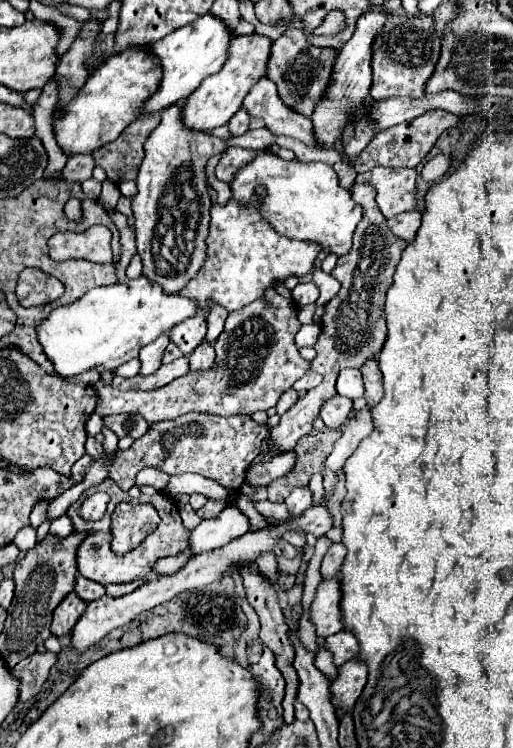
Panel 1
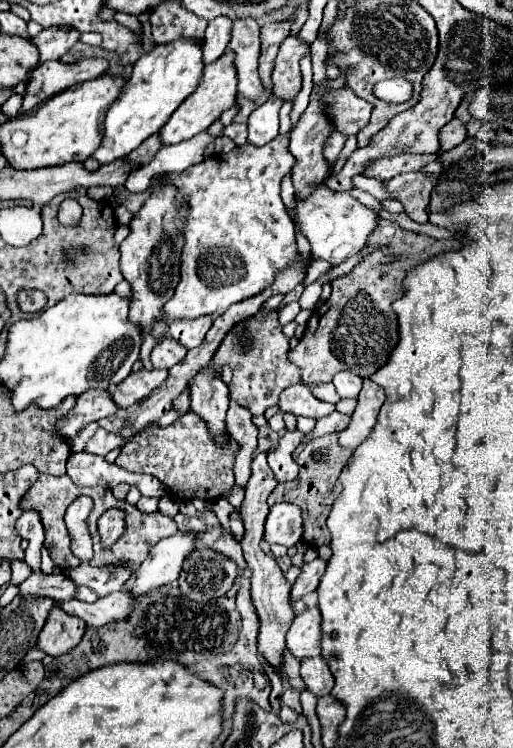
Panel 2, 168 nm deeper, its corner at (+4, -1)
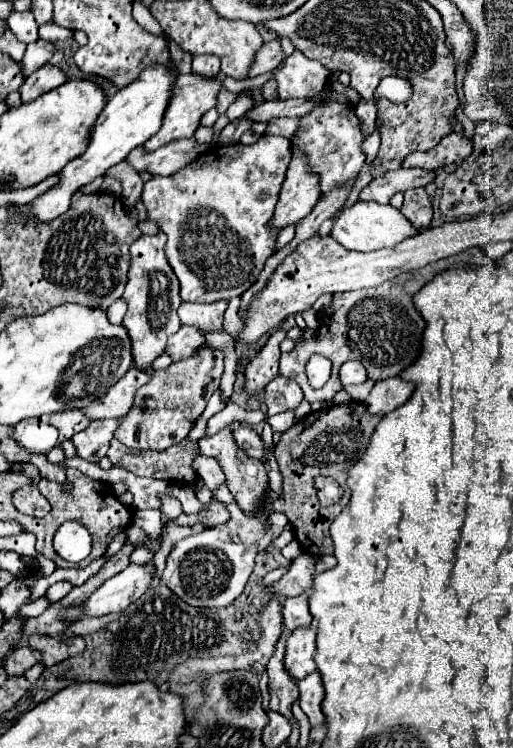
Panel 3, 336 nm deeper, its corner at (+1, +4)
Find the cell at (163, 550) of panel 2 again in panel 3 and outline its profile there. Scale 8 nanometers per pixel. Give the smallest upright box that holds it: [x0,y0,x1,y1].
[61,564,155,622]

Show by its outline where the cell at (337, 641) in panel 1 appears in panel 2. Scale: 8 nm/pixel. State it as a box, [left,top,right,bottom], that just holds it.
[300,657,334,697]

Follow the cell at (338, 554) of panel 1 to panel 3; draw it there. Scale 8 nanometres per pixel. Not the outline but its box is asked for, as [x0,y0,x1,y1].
[271,552,317,598]

